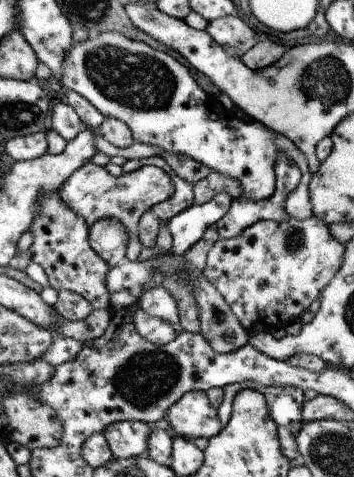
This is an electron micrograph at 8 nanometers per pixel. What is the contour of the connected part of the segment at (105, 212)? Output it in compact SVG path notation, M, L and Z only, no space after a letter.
M93 161L73 173L68 181L63 183L63 189L59 192L69 207L76 214L83 216L89 227L103 218L119 220L128 231L126 259L131 261L137 261L144 248L139 236L140 219L151 211L153 206L168 200L175 193L170 175L157 166L143 166L131 173L114 176L107 168L98 166Z

